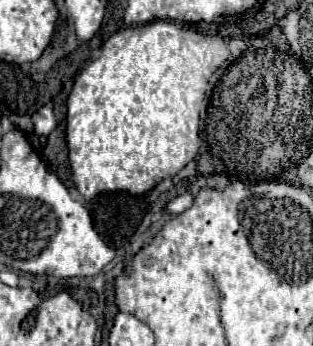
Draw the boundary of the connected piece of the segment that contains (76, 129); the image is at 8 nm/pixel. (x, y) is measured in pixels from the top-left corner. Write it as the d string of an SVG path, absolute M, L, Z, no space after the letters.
M154 21L154 23L148 23L148 25L142 25L142 27L126 27L118 33L114 33L100 49L100 57L94 59L92 63L88 63L78 75L76 75L76 81L74 81L74 89L68 97L68 127L66 127L66 143L68 143L68 151L70 151L70 167L72 167L72 177L74 177L74 183L78 187L78 191L86 197L86 199L92 199L96 197L98 193L112 193L112 192L126 192L130 195L142 195L146 191L150 191L160 179L166 179L166 177L174 177L180 169L184 169L198 153L200 149L200 103L204 99L204 91L206 91L206 85L208 85L208 79L212 77L212 73L228 59L228 47L226 47L226 41L214 33L214 35L206 35L206 33L200 33L196 29L190 29L190 27L184 27L176 21Z

